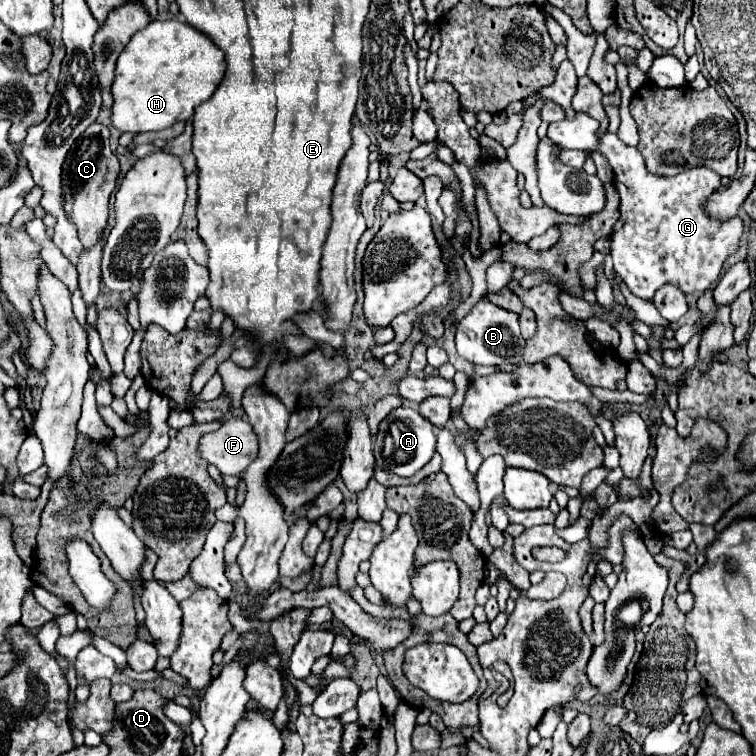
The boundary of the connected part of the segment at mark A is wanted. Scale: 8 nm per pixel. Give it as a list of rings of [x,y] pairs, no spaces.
[[[400,406],[392,410],[380,424],[374,440],[374,456],[376,466],[394,472],[398,476],[414,476],[426,462],[430,462],[434,450],[436,450],[436,436],[432,432],[432,424],[414,408]]]

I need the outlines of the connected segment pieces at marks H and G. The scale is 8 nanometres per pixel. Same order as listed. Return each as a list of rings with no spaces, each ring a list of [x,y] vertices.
[[[154,20],[144,30],[134,34],[116,62],[116,78],[112,82],[112,126],[120,132],[158,132],[170,128],[176,122],[184,122],[194,116],[194,108],[208,100],[218,86],[218,78],[226,70],[222,50],[202,32],[194,30],[180,20]]]
[[[580,112],[580,114],[576,114],[574,120],[560,120],[560,122],[550,124],[548,138],[560,150],[568,150],[568,148],[594,150],[594,148],[598,148],[610,160],[610,166],[614,170],[614,186],[618,188],[620,198],[622,198],[620,220],[616,222],[614,232],[610,234],[612,256],[616,258],[614,270],[624,278],[626,286],[636,296],[646,298],[646,300],[650,300],[654,296],[654,292],[666,282],[678,284],[686,294],[702,294],[702,292],[714,288],[714,282],[718,282],[718,278],[720,278],[722,264],[724,264],[726,256],[738,248],[738,240],[740,240],[742,228],[744,228],[744,222],[738,216],[730,218],[728,222],[718,222],[718,220],[712,220],[710,216],[706,216],[702,210],[706,196],[710,196],[712,192],[716,192],[720,188],[720,176],[708,168],[694,168],[694,170],[686,170],[682,174],[668,176],[668,178],[656,176],[656,174],[648,172],[646,166],[642,164],[642,156],[640,156],[638,148],[626,146],[624,142],[620,142],[620,138],[616,134],[608,134],[608,132],[598,142],[596,130],[598,130],[598,122],[592,116],[586,116]]]

